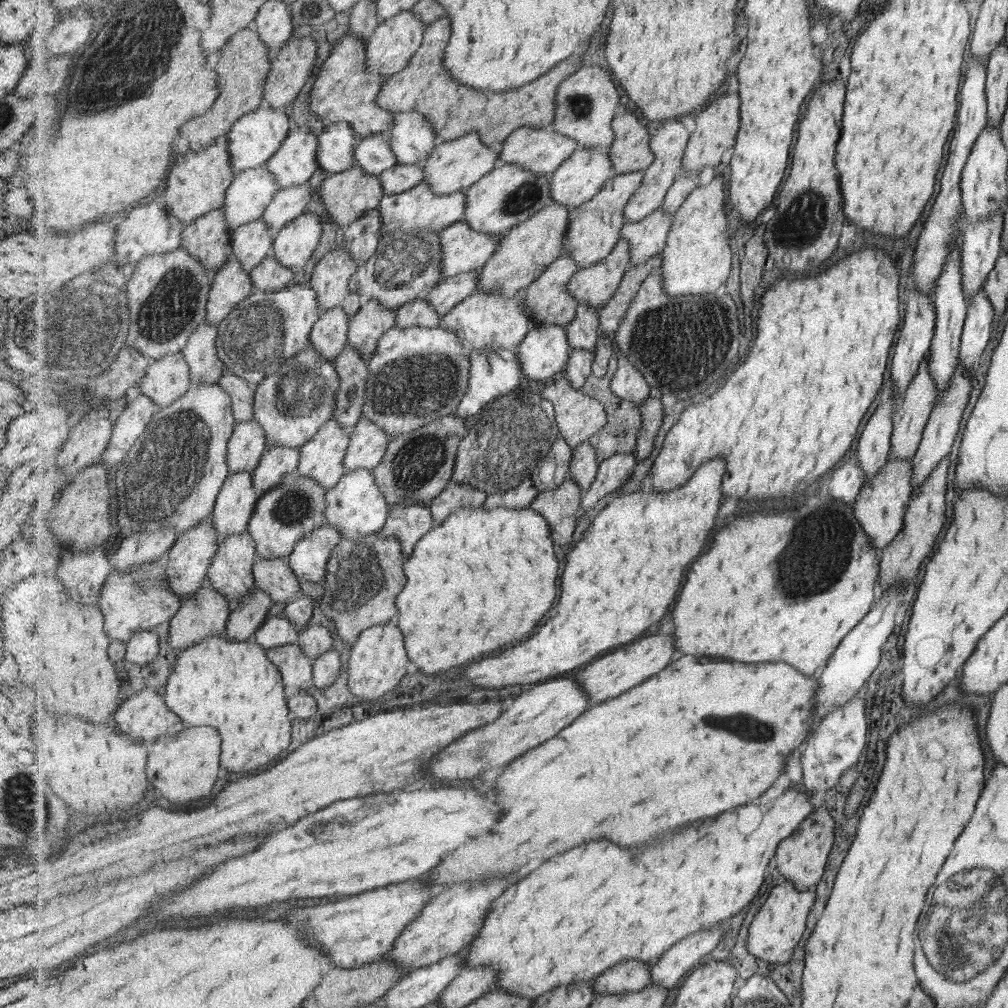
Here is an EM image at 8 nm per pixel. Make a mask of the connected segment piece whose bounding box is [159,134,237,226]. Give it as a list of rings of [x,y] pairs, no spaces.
[[[228,134],[220,136],[211,146],[203,150],[186,152],[187,154],[174,158],[167,186],[159,199],[163,200],[169,214],[180,218],[188,226],[204,214],[223,208],[228,188],[232,185],[237,172],[231,166]]]

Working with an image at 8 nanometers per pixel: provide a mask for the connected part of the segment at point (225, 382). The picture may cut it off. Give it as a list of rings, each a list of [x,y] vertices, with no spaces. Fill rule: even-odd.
[[[229,368],[224,372],[218,384],[227,394],[231,395],[237,424],[254,419],[255,385],[250,384],[244,378],[239,378]]]

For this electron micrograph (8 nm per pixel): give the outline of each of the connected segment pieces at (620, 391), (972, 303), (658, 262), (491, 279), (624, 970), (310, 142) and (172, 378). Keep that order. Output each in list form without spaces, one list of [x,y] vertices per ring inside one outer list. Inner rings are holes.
[[[620,356],[617,375],[611,382],[611,392],[617,397],[628,398],[629,401],[641,404],[649,398],[650,387],[645,376],[631,364],[631,360],[627,356]]]
[[[982,289],[967,300],[965,324],[962,325],[962,346],[959,359],[967,371],[977,362],[987,346],[992,331],[994,312]]]
[[[659,254],[647,262],[631,265],[612,299],[600,309],[602,335],[612,336],[618,330],[645,279],[655,270],[661,270],[662,264],[663,256]]]
[[[553,200],[545,209],[506,232],[499,250],[479,270],[478,290],[505,293],[508,297],[526,290],[542,276],[549,265],[563,255],[570,219],[571,208]]]
[[[627,960],[598,976],[593,989],[599,995],[619,995],[643,991],[652,984],[653,964],[640,960]]]
[[[309,126],[290,130],[282,148],[265,165],[276,174],[279,190],[302,185],[317,172],[319,143]]]
[[[183,353],[171,354],[170,357],[164,357],[153,361],[148,369],[147,375],[140,382],[140,394],[152,398],[159,406],[159,411],[165,407],[171,406],[179,398],[185,396],[192,386],[191,370],[187,359]]]

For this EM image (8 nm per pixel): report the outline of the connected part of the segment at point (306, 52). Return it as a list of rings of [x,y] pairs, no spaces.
[[[313,35],[301,37],[300,39],[292,39],[283,46],[283,50],[279,56],[274,57],[272,69],[268,74],[266,84],[265,104],[279,109],[293,104],[299,96],[299,92],[307,86],[309,78],[313,76],[313,68],[315,68],[315,60],[317,60],[317,42],[313,39]]]

